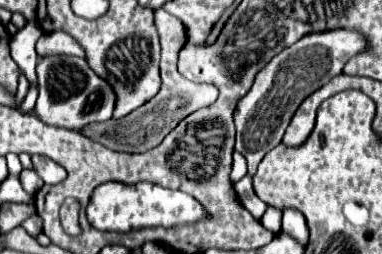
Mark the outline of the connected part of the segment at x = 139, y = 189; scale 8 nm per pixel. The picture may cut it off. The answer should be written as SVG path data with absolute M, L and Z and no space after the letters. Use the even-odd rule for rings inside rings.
M106 182L94 188L90 202L86 206L86 218L96 230L102 232L132 232L140 228L190 226L190 196L180 190L170 190L148 182ZM128 210L134 210L134 214Z

